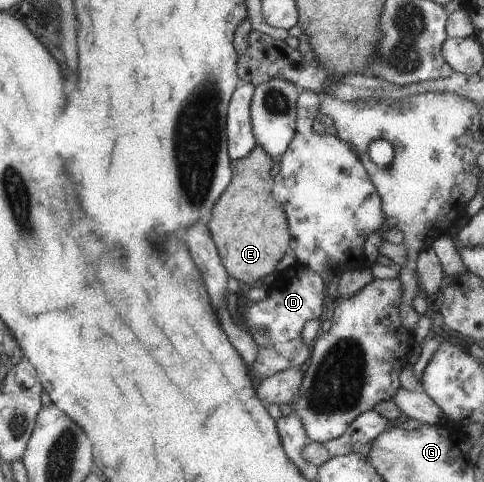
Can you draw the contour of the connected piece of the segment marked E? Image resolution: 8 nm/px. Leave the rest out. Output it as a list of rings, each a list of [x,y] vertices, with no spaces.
[[[260,145],[253,146],[253,149],[245,157],[237,161],[230,161],[231,179],[227,187],[223,189],[221,197],[211,207],[211,217],[206,223],[225,272],[235,278],[242,287],[251,286],[255,281],[263,279],[265,275],[274,273],[279,259],[286,252],[290,252],[290,235],[286,215],[271,195],[273,177],[269,175],[269,169],[272,164],[271,157]]]

